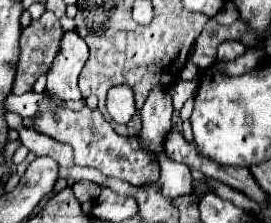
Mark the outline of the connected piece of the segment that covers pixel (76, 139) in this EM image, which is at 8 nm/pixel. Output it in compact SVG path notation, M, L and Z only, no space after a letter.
M46 97L44 103L40 105L40 111L36 113L38 121L36 121L34 129L50 135L56 141L70 143L74 149L76 165L96 167L104 175L128 181L134 187L142 187L142 183L146 183L146 179L150 179L150 183L154 183L158 179L160 167L156 163L150 163L150 157L146 155L146 151L142 151L138 147L136 137L120 137L110 127L110 123L102 117L102 113L98 109L90 109L88 105L84 105L80 111L70 111L70 109L48 111L48 101L50 99Z

